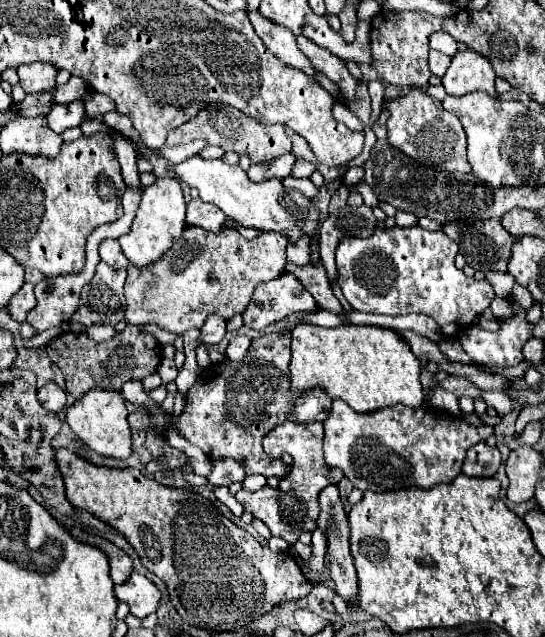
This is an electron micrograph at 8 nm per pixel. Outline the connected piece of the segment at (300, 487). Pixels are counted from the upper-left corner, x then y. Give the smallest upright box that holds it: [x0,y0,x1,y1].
[236,421,344,545]

